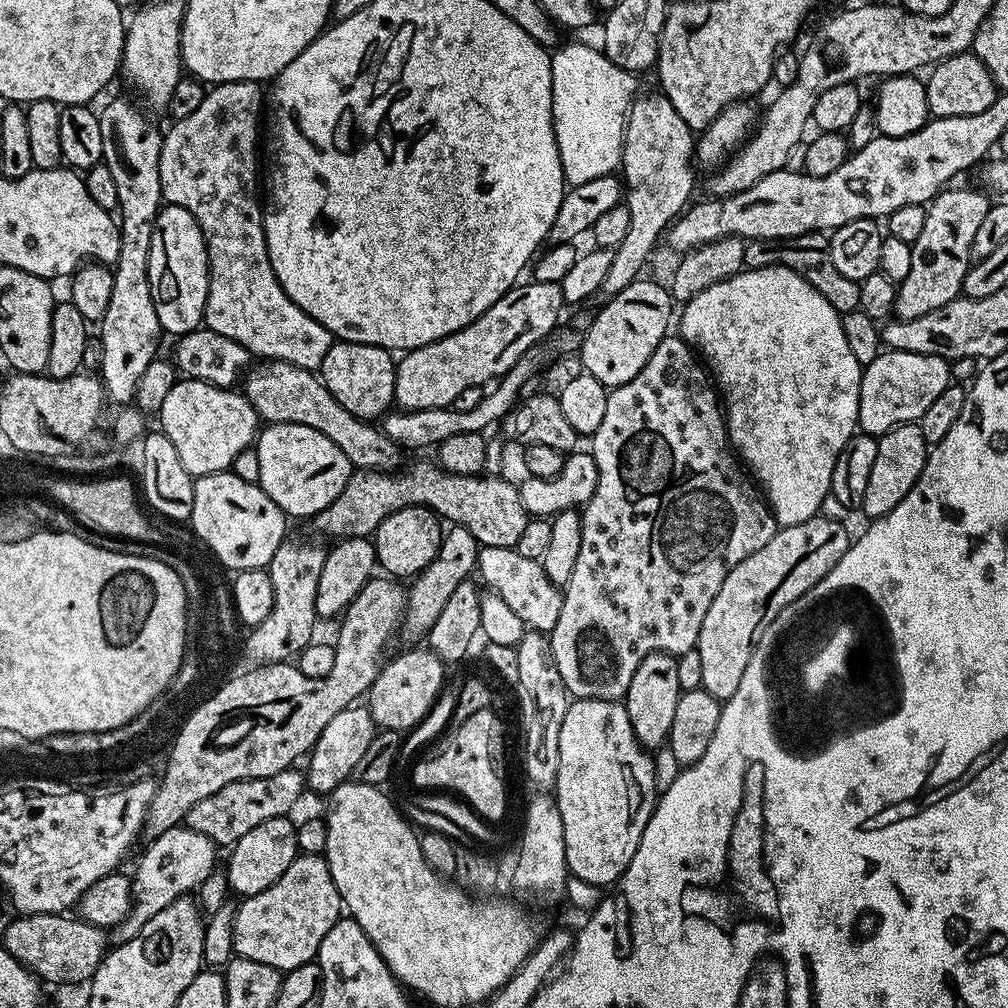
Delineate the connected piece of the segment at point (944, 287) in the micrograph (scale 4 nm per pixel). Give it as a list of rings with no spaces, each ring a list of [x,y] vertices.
[[[979,187],[951,188],[937,192],[927,205],[922,234],[912,244],[910,274],[899,281],[896,290],[895,319],[922,318],[922,314],[930,314],[930,310],[938,310],[938,306],[946,306],[961,295],[972,260],[974,233],[986,218],[990,196]]]

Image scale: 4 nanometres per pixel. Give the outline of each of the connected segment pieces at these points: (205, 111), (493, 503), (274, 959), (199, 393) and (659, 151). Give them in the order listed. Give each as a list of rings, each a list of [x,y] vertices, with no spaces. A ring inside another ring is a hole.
[[[254,80],[233,84],[218,84],[205,91],[202,106],[186,118],[175,121],[160,142],[160,195],[182,210],[190,210],[204,235],[208,251],[208,297],[204,307],[203,327],[214,330],[242,346],[253,357],[265,361],[281,360],[299,368],[319,369],[326,350],[334,342],[326,330],[310,314],[306,314],[282,290],[270,262],[264,233],[264,212],[256,197],[256,131],[262,120],[262,105],[266,96]]]
[[[428,460],[406,468],[395,472],[353,471],[342,494],[326,510],[311,517],[310,524],[324,536],[336,536],[332,538],[368,538],[390,514],[409,506],[423,506],[445,521],[466,526],[486,548],[515,548],[518,538],[522,538],[522,530],[526,530],[530,517],[522,506],[519,487],[503,480],[503,475],[463,476],[445,472],[439,463],[432,461],[431,464]]]
[[[320,854],[297,855],[274,886],[266,886],[262,894],[243,897],[239,903],[232,923],[233,953],[266,962],[266,966],[274,966],[282,974],[313,963],[320,955],[322,938],[342,919],[338,886],[334,886],[330,866]]]
[[[177,379],[176,385],[166,394],[158,413],[159,427],[174,442],[182,466],[194,478],[227,472],[234,458],[244,448],[253,447],[258,435],[258,417],[254,406],[239,391],[215,388],[201,380]]]
[[[643,93],[633,100],[624,125],[620,167],[625,184],[624,205],[630,210],[630,229],[614,250],[614,261],[596,295],[599,303],[607,303],[643,273],[641,270],[656,242],[659,238],[661,241],[672,221],[687,209],[694,190],[695,141],[692,128],[679,117],[663,93]]]

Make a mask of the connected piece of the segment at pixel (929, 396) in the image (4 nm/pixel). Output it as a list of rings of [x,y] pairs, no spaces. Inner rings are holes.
[[[881,351],[874,362],[863,365],[858,398],[858,428],[861,433],[877,438],[898,424],[918,422],[930,402],[942,394],[950,383],[950,364],[940,356]]]

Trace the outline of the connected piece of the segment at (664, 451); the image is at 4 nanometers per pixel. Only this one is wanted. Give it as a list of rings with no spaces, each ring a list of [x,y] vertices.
[[[678,334],[664,336],[662,342],[658,342],[654,354],[650,354],[646,366],[642,366],[642,370],[638,370],[638,374],[634,374],[630,382],[609,391],[602,426],[598,426],[598,430],[592,433],[590,443],[592,457],[598,466],[598,486],[580,512],[582,547],[578,549],[574,571],[570,574],[568,583],[563,585],[562,610],[558,614],[558,622],[554,622],[550,639],[554,662],[558,662],[558,674],[562,674],[562,682],[569,697],[578,700],[623,701],[628,694],[630,678],[634,678],[634,670],[638,670],[642,658],[652,652],[667,652],[668,655],[679,658],[686,654],[686,650],[695,648],[698,634],[702,630],[702,618],[706,618],[710,602],[714,602],[718,590],[722,590],[726,574],[730,574],[730,570],[734,570],[734,566],[738,566],[742,558],[750,558],[754,550],[762,550],[762,546],[766,546],[766,542],[774,538],[778,525],[771,508],[762,499],[749,473],[742,467],[732,441],[728,439],[726,413],[709,373],[698,363],[698,356],[692,345],[687,344]]]

